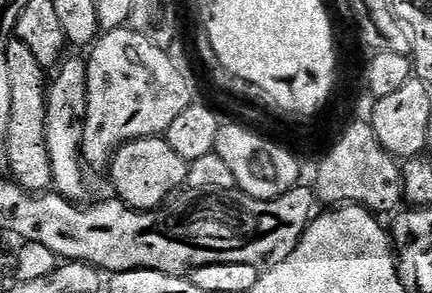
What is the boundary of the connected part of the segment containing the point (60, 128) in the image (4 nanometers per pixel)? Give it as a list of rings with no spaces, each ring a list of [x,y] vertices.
[[[65,59],[55,80],[47,91],[46,143],[52,160],[53,187],[55,191],[73,202],[80,202],[86,194],[84,162],[81,157],[83,126],[87,118],[87,74],[83,59]]]

